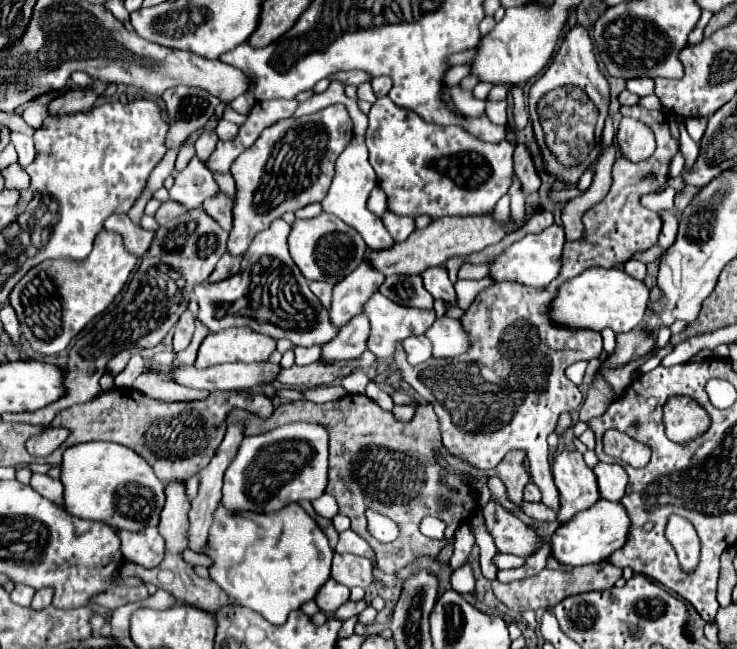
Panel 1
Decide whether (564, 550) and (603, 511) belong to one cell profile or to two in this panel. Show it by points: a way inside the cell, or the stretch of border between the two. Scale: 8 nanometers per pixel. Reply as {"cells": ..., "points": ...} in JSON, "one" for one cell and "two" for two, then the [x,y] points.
{"cells":"one","points":[[582,530]]}

